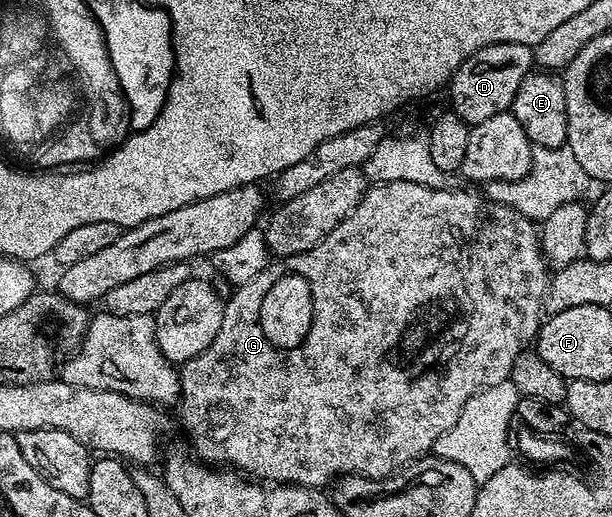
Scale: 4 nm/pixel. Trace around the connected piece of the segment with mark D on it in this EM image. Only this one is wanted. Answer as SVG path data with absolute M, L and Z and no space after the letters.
M501 42L500 44L492 44L491 46L480 48L468 60L464 60L464 64L460 64L460 68L452 75L448 83L450 102L454 105L455 110L453 113L470 126L489 120L491 116L507 113L513 107L516 88L520 88L524 76L531 73L533 66L534 51L524 44Z

